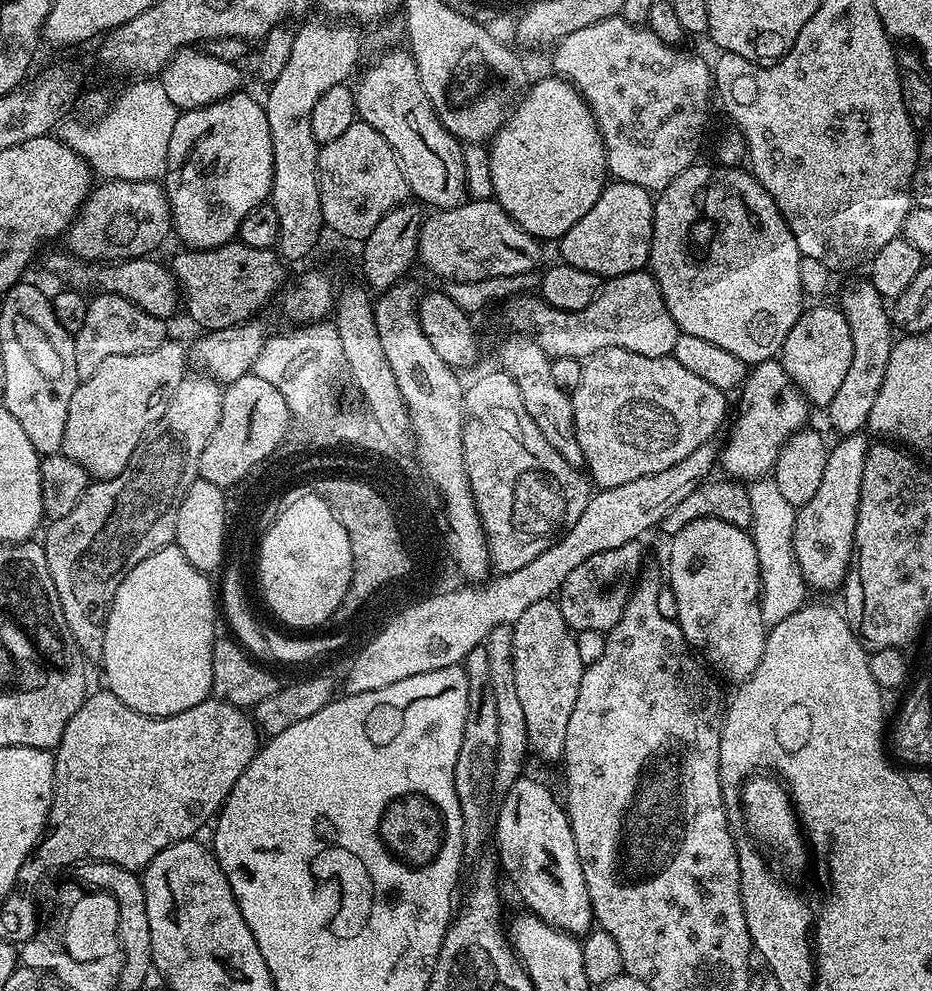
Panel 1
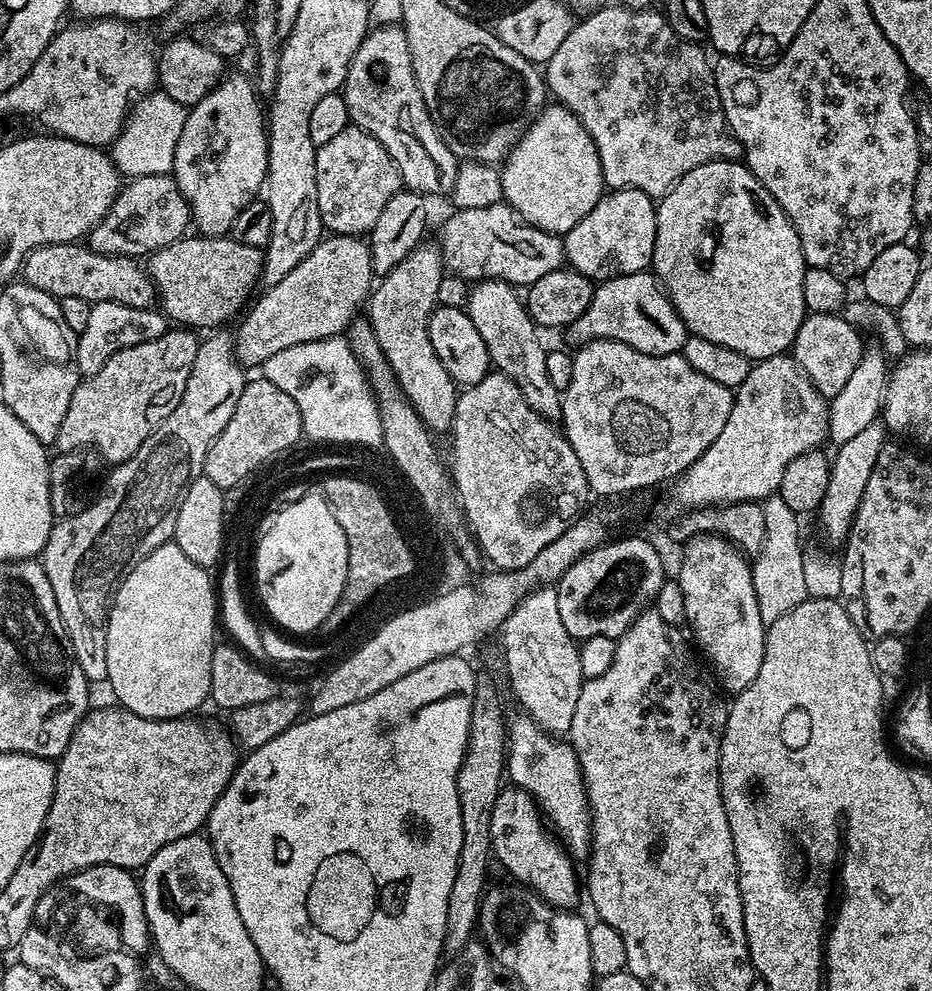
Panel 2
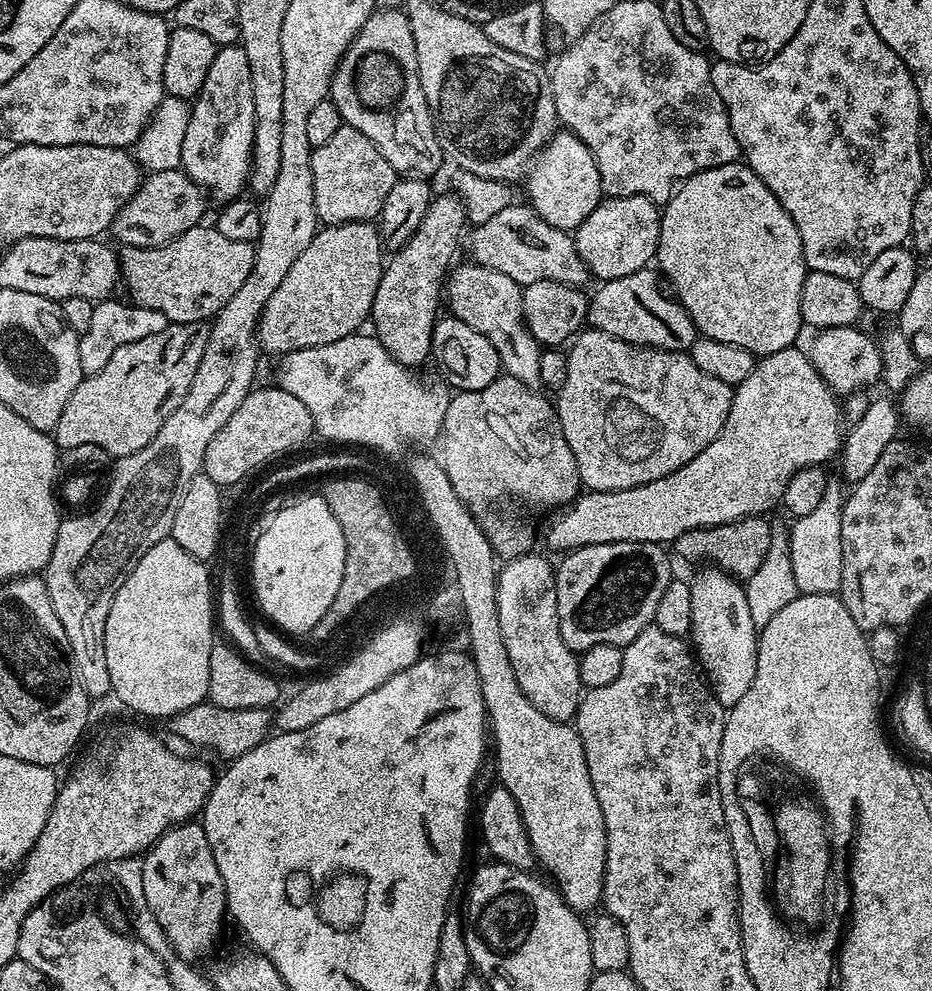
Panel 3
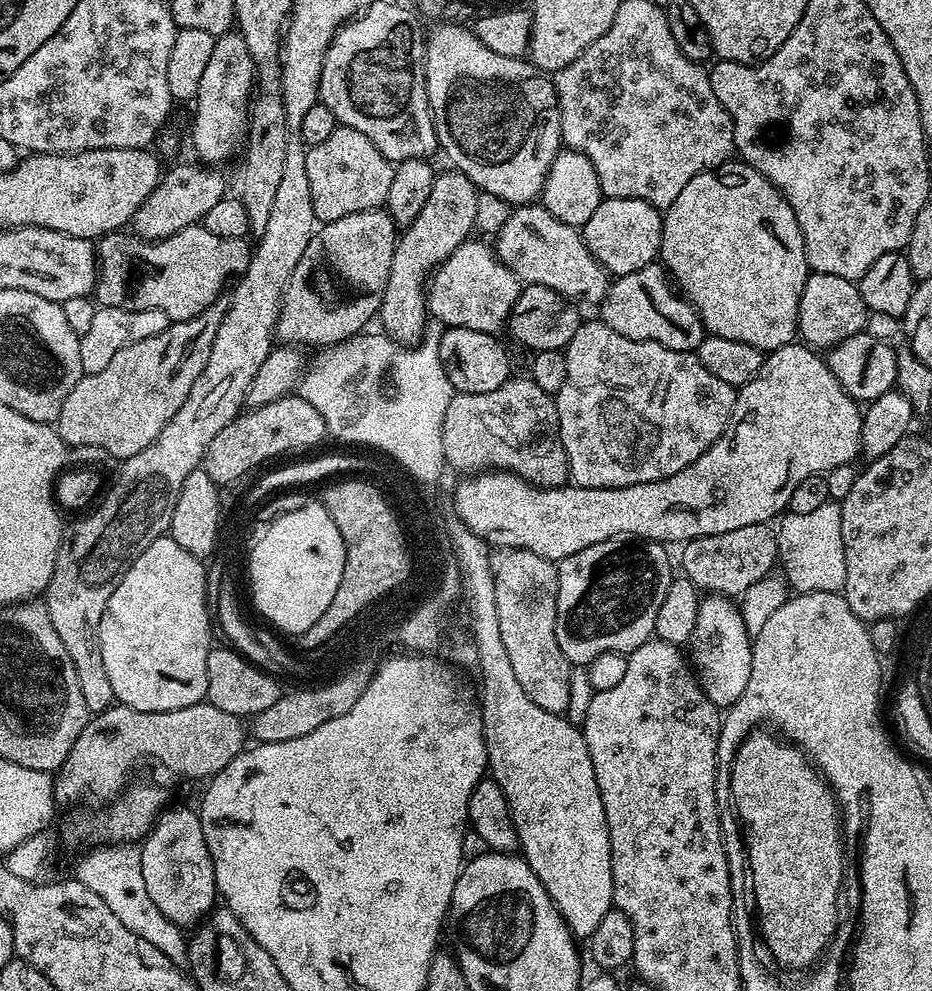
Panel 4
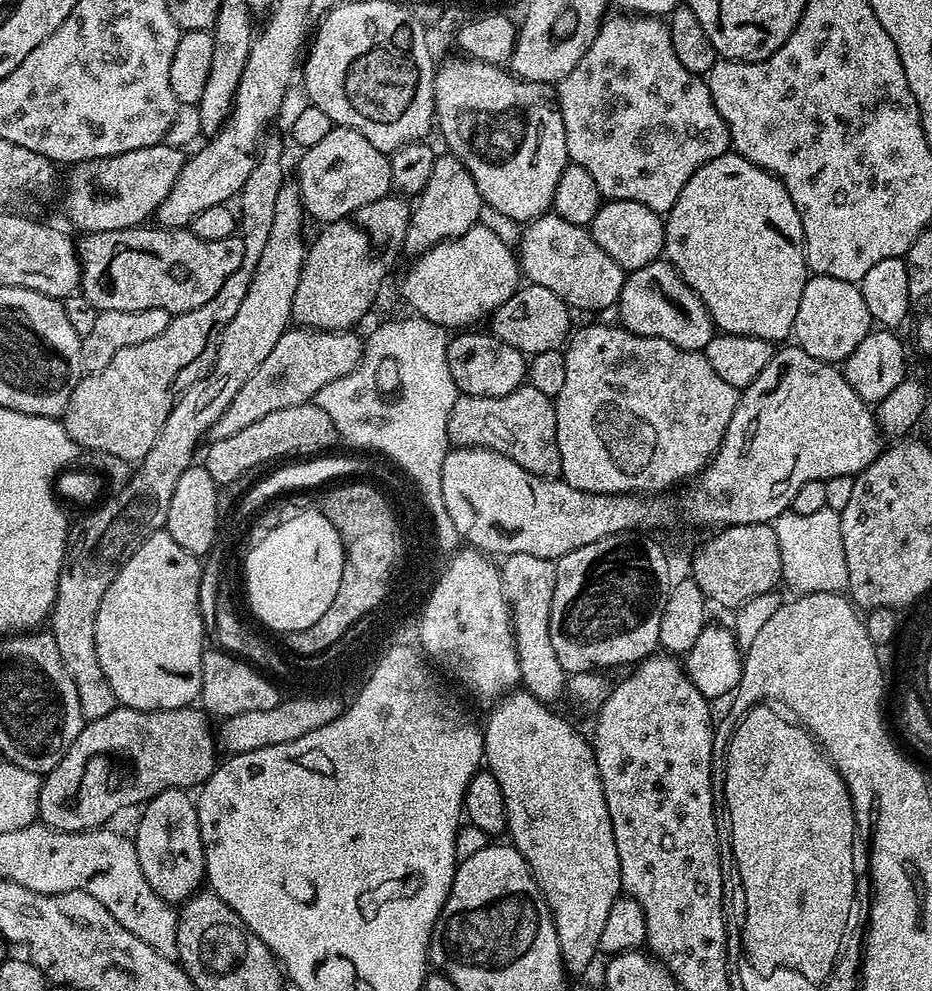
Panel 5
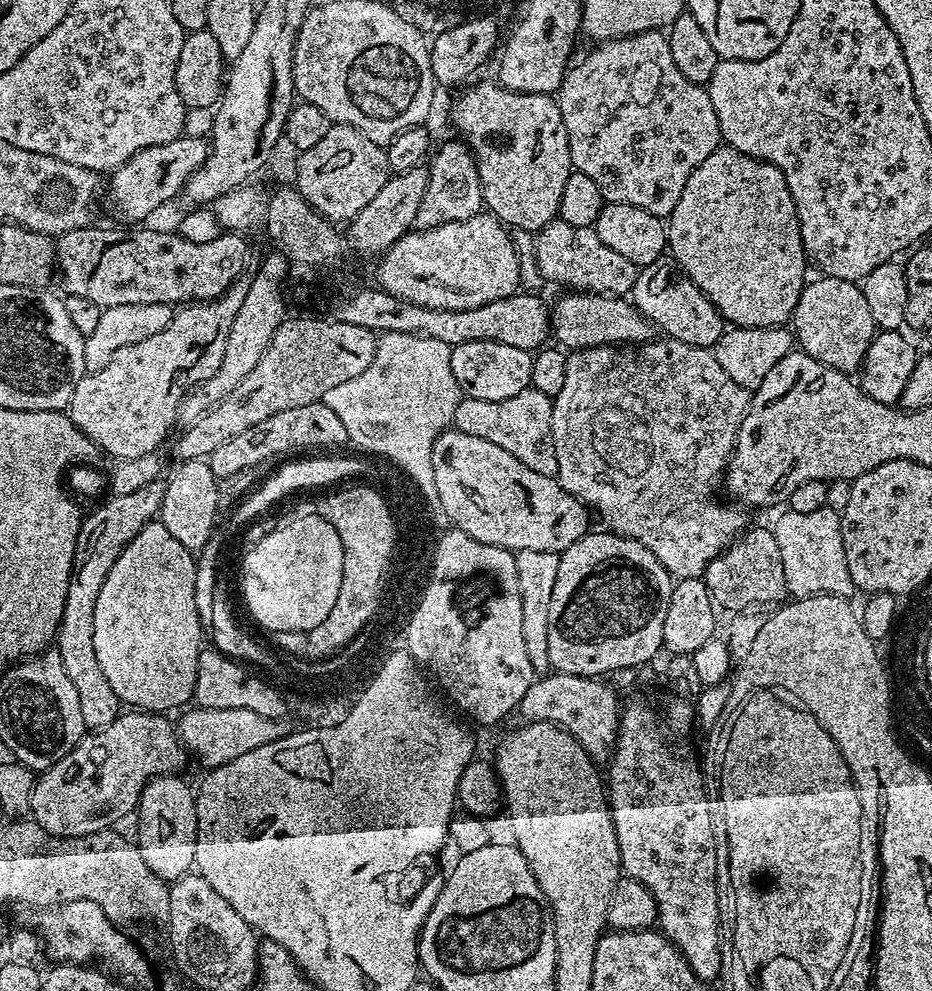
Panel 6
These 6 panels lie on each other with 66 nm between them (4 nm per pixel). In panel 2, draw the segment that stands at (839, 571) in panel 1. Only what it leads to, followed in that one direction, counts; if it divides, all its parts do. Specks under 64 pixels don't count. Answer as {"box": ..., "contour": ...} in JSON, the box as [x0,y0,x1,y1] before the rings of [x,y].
{"box":[818,422,886,541],"contour":[[[875,422],[835,449],[836,457],[833,455],[830,460],[826,498],[822,498],[818,509],[820,528],[824,531],[826,539],[846,541],[849,539],[852,520],[856,517],[856,511],[862,502],[862,490],[866,490],[866,482],[870,482],[870,470],[874,470],[874,462],[878,462],[878,454],[885,443],[886,429],[883,423]]]}

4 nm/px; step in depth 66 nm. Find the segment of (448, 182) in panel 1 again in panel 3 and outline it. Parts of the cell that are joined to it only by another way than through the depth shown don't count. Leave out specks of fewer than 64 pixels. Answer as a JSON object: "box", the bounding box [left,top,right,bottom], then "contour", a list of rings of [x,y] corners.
{"box":[330,8,445,174],"contour":[[[385,8],[373,12],[336,67],[330,99],[334,106],[338,106],[341,121],[354,130],[362,130],[362,134],[366,134],[366,138],[370,138],[370,142],[378,146],[382,158],[386,158],[386,162],[390,162],[390,166],[394,166],[398,174],[424,174],[431,164],[445,159],[444,151],[440,149],[440,140],[436,136],[436,128],[432,124],[432,111],[428,108],[426,94],[422,94],[414,34],[407,11]]]}

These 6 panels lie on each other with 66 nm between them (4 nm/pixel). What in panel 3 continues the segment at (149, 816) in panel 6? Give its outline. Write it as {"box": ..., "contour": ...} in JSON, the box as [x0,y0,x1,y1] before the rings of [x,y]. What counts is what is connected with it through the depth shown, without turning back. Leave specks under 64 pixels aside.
{"box":[143,823,228,962],"contour":[[[203,823],[180,824],[162,834],[154,847],[148,849],[143,862],[146,902],[154,918],[158,918],[158,926],[162,926],[181,960],[200,962],[196,960],[215,946],[228,911],[222,874],[218,874],[218,862],[214,862],[214,854],[210,854]]]}

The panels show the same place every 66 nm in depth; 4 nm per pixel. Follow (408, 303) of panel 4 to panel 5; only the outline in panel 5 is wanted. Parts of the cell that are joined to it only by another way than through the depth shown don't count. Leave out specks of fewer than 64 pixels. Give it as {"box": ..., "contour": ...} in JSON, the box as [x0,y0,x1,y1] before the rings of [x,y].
{"box":[405,155,482,254],"contour":[[[437,155],[434,170],[430,170],[430,178],[415,200],[411,205],[410,222],[406,226],[405,253],[419,254],[430,250],[435,244],[466,234],[466,230],[480,223],[479,210],[482,201],[478,186],[474,186],[470,170],[466,170],[466,166],[462,166],[462,162],[454,155]]]}

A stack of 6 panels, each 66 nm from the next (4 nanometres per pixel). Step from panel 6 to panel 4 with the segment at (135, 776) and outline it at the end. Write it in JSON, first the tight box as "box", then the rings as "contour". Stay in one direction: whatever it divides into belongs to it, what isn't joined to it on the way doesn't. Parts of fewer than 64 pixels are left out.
{"box":[53,702,250,806],"contour":[[[118,702],[105,711],[95,713],[75,739],[66,762],[57,769],[53,779],[54,797],[60,806],[74,804],[78,800],[98,800],[100,804],[110,802],[127,789],[132,782],[132,774],[148,763],[161,768],[168,776],[181,776],[184,780],[204,782],[217,776],[229,762],[237,759],[240,753],[245,751],[247,744],[244,743],[247,740],[250,740],[250,732],[241,717],[226,714],[226,710],[218,710],[218,706],[207,702],[165,712],[143,712]]]}

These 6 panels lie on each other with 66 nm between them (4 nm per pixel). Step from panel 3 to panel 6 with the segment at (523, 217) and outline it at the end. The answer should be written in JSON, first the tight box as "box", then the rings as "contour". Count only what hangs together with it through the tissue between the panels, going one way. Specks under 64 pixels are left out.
{"box":[535,219,637,297],"contour":[[[554,219],[545,228],[535,233],[536,237],[536,262],[543,279],[550,285],[561,284],[564,290],[574,292],[592,292],[595,296],[627,297],[631,293],[636,281],[637,267],[634,262],[622,258],[622,254],[610,250],[602,238],[598,238],[595,227],[570,226],[570,222]]]}

